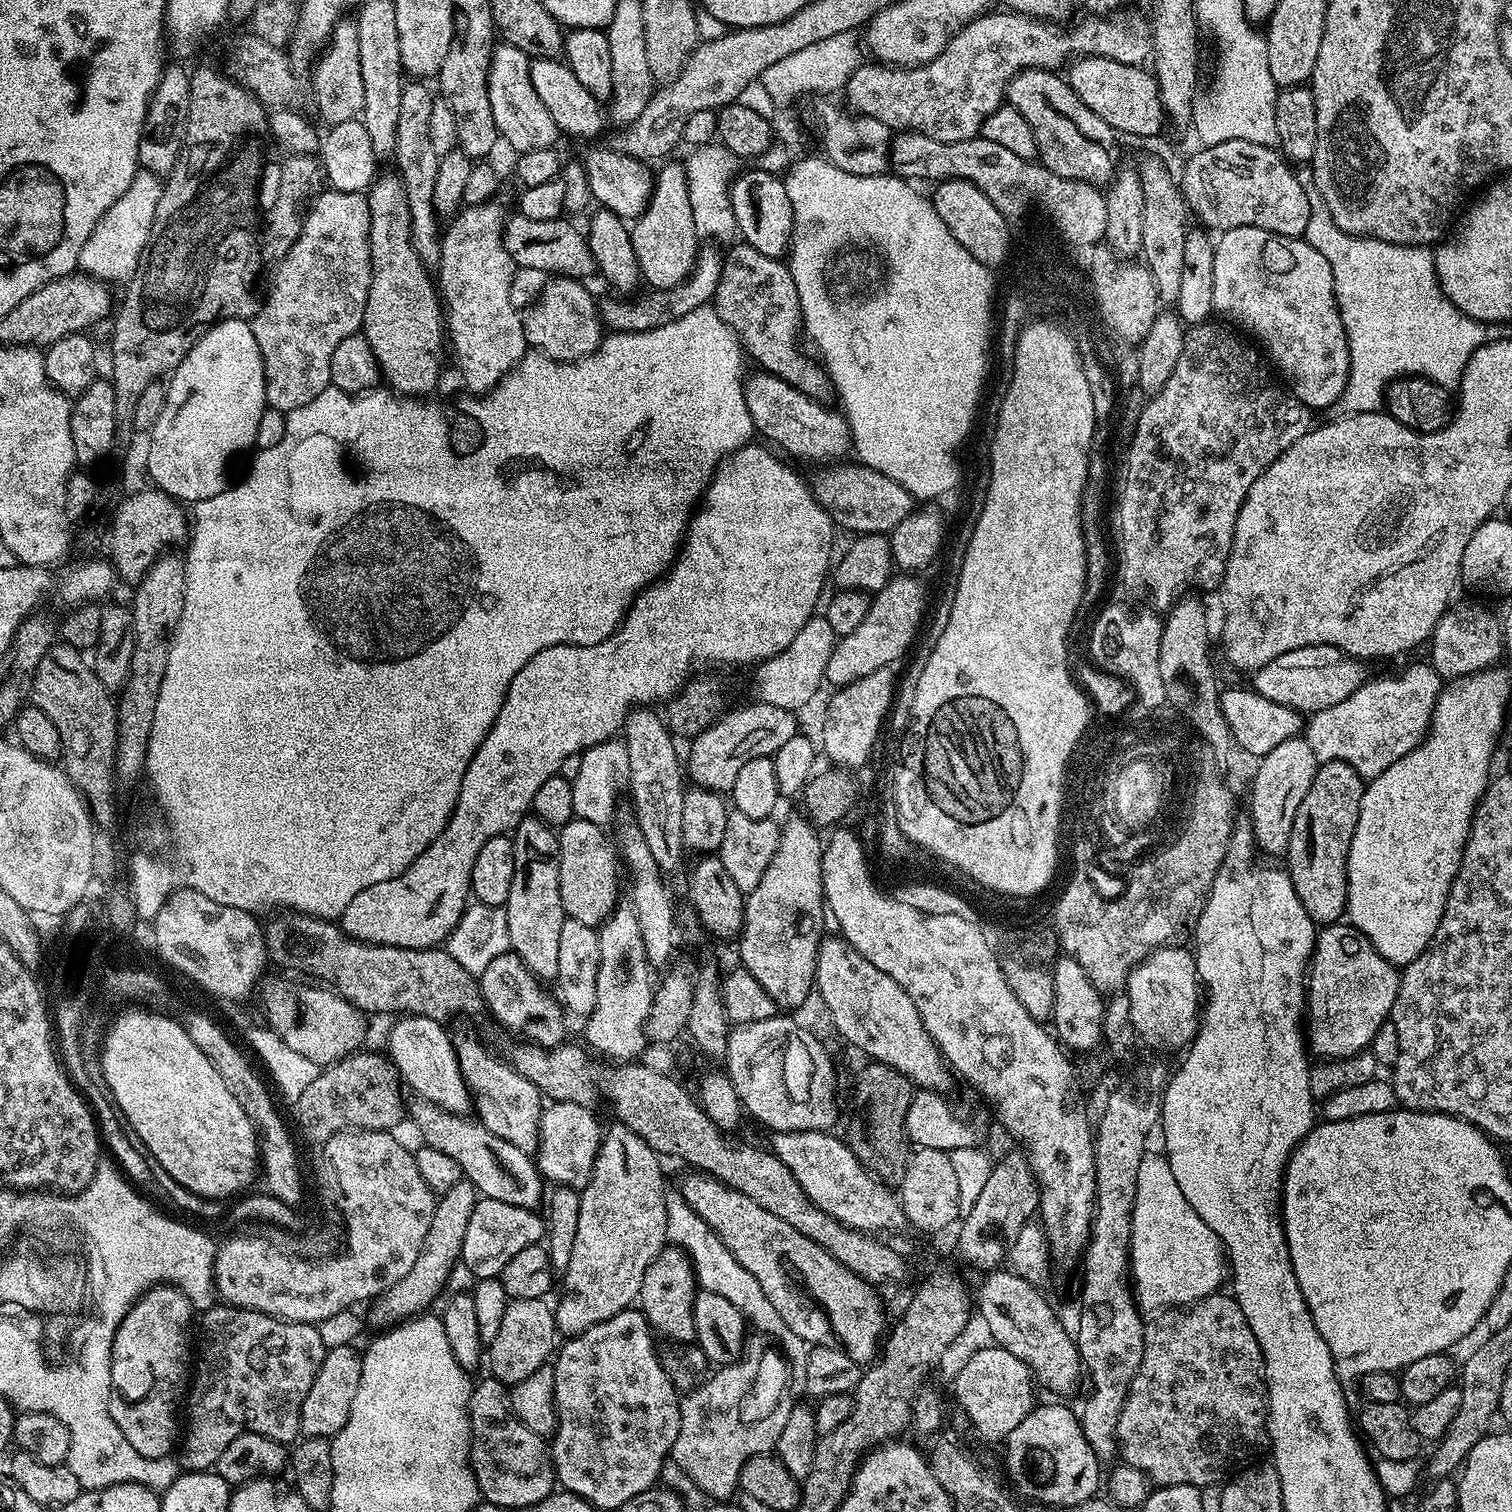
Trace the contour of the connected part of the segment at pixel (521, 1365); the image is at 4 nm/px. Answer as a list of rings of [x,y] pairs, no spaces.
[[[509,1299],[506,1314],[502,1314],[502,1326],[498,1326],[498,1334],[494,1334],[486,1352],[491,1375],[501,1384],[511,1386],[522,1382],[522,1378],[530,1378],[534,1370],[545,1367],[553,1359],[558,1348],[558,1333],[556,1314],[553,1305],[548,1303],[547,1299]]]

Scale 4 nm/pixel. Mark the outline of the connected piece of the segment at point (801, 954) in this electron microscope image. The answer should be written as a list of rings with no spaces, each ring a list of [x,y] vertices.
[[[797,814],[789,818],[780,828],[780,841],[776,844],[776,853],[774,858],[770,858],[770,862],[766,866],[766,870],[762,874],[762,882],[758,882],[758,886],[753,892],[747,893],[744,901],[744,928],[738,937],[738,945],[740,944],[740,960],[739,963],[746,970],[750,970],[750,974],[754,974],[754,978],[758,978],[758,982],[762,986],[762,990],[766,990],[766,994],[770,994],[770,998],[774,998],[777,1009],[792,1010],[788,1008],[800,1008],[808,1000],[808,995],[813,995],[814,985],[816,983],[816,952],[820,949],[820,941],[824,928],[824,916],[826,920],[826,905],[824,902],[824,883],[822,882],[822,858],[824,857],[825,841],[820,840],[821,833],[815,824],[803,814]]]

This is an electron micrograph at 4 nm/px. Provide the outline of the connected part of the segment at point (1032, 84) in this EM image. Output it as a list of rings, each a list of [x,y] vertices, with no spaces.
[[[1027,68],[1026,71],[1018,73],[1008,84],[1006,100],[1018,110],[1018,114],[1022,114],[1022,118],[1026,118],[1026,122],[1030,122],[1030,130],[1034,130],[1036,154],[1039,163],[1045,168],[1062,178],[1081,180],[1087,184],[1107,186],[1112,183],[1118,171],[1117,133],[1113,132],[1112,127],[1106,122],[1102,122],[1102,118],[1098,118],[1098,114],[1094,114],[1094,110],[1090,110],[1090,106],[1086,106],[1086,102],[1082,102],[1078,94],[1074,94],[1074,90],[1063,75],[1047,68]]]

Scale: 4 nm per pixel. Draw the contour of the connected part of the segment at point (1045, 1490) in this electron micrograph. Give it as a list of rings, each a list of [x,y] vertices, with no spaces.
[[[1056,1403],[1060,1404],[1033,1407],[1026,1418],[1014,1426],[1006,1441],[1004,1468],[1008,1471],[1009,1482],[1022,1495],[1067,1510],[1097,1495],[1096,1487],[1102,1484],[1102,1462],[1094,1454],[1090,1442],[1086,1442],[1079,1415],[1064,1405],[1067,1403]]]

